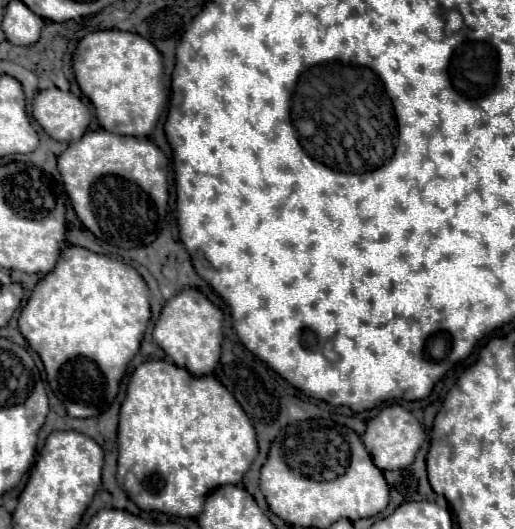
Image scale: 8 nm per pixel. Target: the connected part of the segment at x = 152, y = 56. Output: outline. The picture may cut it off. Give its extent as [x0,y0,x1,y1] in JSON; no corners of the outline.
[74,29,166,137]

